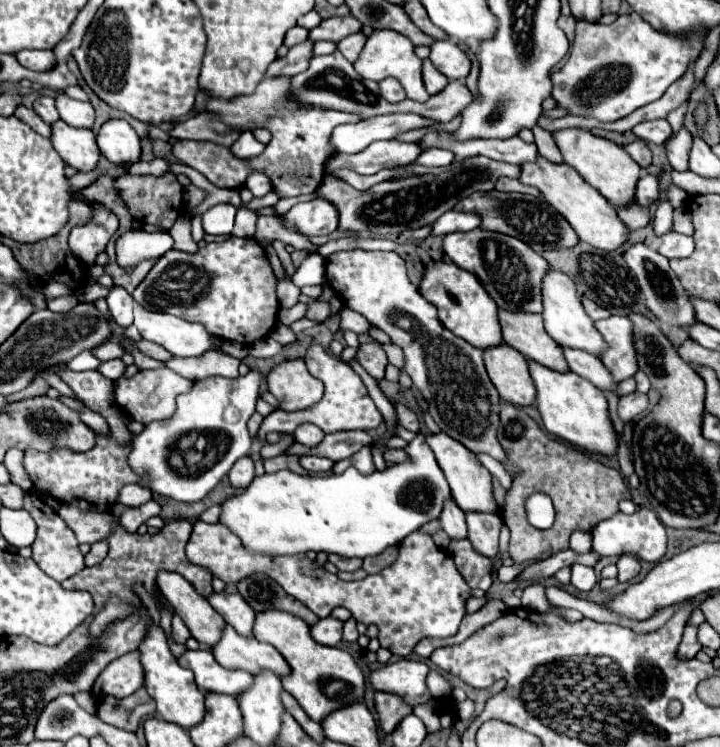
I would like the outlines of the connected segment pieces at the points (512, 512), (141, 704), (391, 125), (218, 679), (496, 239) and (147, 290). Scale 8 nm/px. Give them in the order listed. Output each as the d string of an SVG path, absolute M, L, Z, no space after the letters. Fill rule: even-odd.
M501 403L501 425L499 425L499 441L509 455L509 459L521 469L517 479L513 479L511 489L505 497L505 507L501 511L505 523L511 529L509 553L515 563L523 563L539 557L545 551L557 553L569 547L569 535L575 529L589 531L599 521L609 519L619 511L619 501L629 499L631 493L623 481L623 475L611 467L605 467L597 461L597 477L595 477L595 459L591 459L585 451L561 443L553 437L547 437L539 425L513 403ZM543 491L553 499L557 517L555 525L547 531L539 531L531 527L525 519L525 501L531 493Z
M141 687L139 691L135 691L125 699L103 697L97 705L97 715L101 721L125 731L137 731L139 721L151 713L155 713L155 701L149 699L145 687Z
M393 113L393 115L381 115L373 119L363 119L353 125L339 125L333 131L333 147L339 153L359 153L365 147L369 147L373 141L379 139L395 139L397 135L411 131L411 129L423 129L431 127L435 121L421 117L417 113Z
M207 649L197 651L185 651L177 657L177 663L181 667L187 667L195 673L195 681L203 693L217 691L225 695L237 695L241 693L249 683L253 683L253 675L241 669L225 669L215 659L213 653Z
M477 227L469 233L445 235L443 251L461 269L477 275L485 291L501 309L541 313L541 279L549 269L549 263L541 255L537 255L527 243L503 233L483 231L481 227Z
M235 235L223 243L207 243L207 247L195 255L171 249L157 259L155 267L135 289L133 299L147 311L161 311L203 323L209 333L219 339L253 345L265 337L277 321L277 279L273 279L269 267L267 253L255 239Z

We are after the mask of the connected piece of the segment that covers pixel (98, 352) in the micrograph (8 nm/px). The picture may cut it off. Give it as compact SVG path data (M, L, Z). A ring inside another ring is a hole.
M103 343L103 345L99 345L99 347L95 347L95 349L91 349L91 353L93 353L93 357L97 357L99 361L111 361L111 359L119 359L119 357L123 357L123 347L119 345L119 343Z

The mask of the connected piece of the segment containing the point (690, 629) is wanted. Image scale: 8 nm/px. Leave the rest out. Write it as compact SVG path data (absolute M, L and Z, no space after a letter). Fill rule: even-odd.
M687 625L687 627L685 627L685 633L683 633L683 641L681 641L679 651L677 651L677 657L679 657L679 659L691 659L691 657L695 657L701 649L703 649L703 645L701 645L699 639L697 639L697 627Z

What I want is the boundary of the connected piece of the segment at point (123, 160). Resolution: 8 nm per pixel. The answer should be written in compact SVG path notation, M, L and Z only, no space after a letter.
M111 119L101 125L97 133L101 153L119 167L129 169L141 159L141 143L133 127L123 119Z

